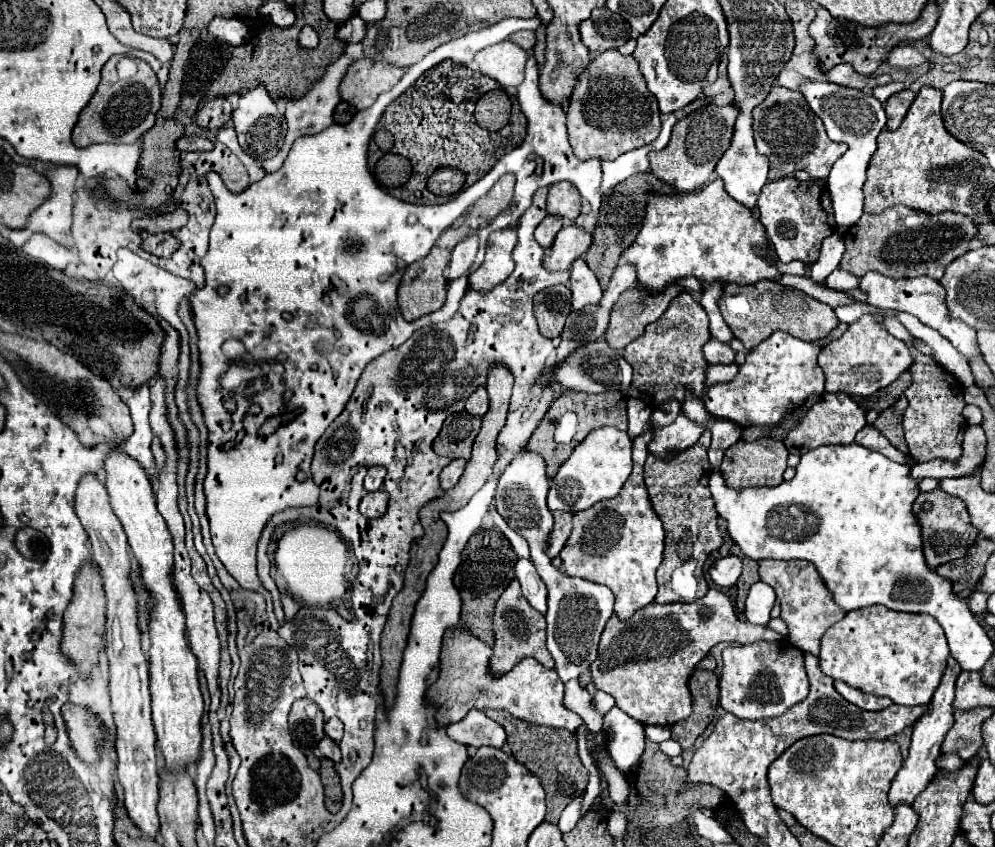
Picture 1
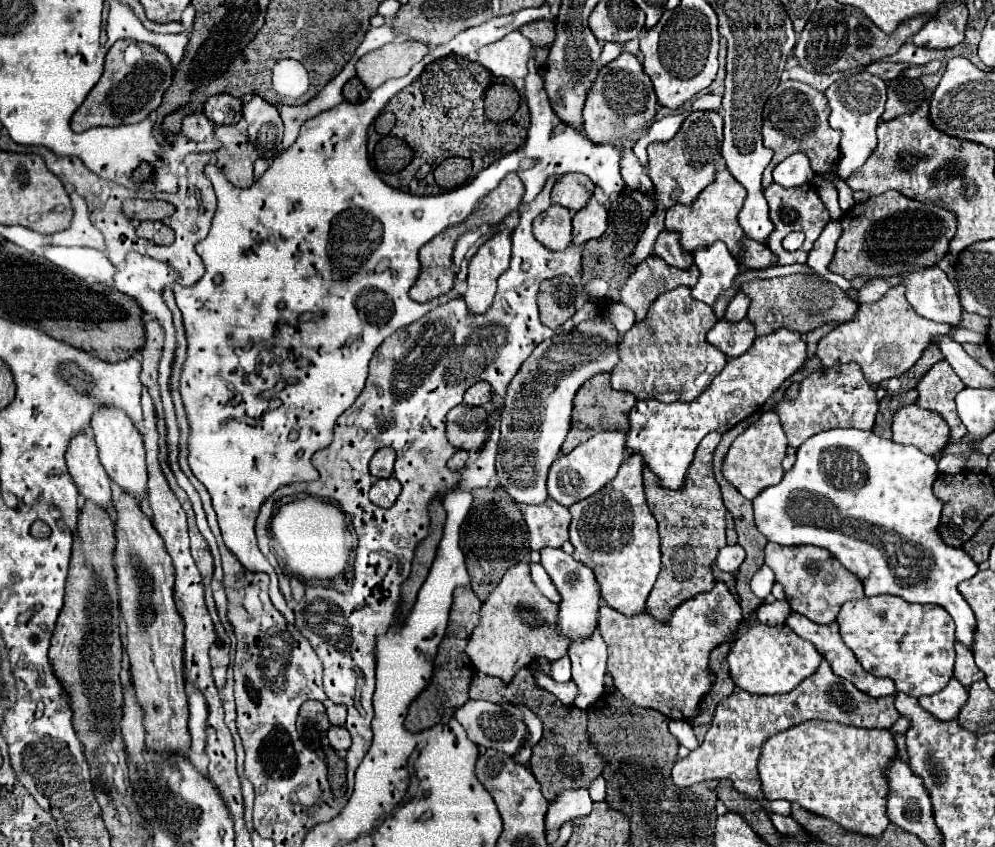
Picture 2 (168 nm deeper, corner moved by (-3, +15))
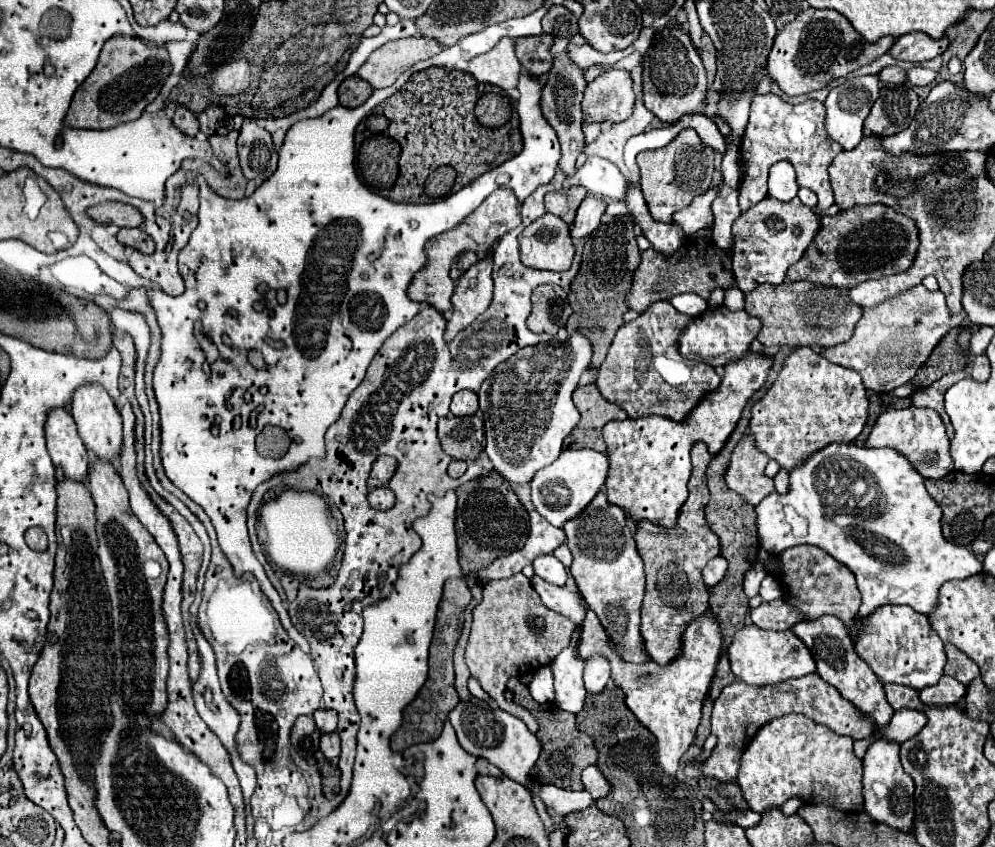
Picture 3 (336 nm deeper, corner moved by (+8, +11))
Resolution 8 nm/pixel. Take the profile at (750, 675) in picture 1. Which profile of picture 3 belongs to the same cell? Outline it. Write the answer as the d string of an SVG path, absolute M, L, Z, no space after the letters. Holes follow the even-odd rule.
M754 624L739 629L733 637L733 643L727 649L731 661L731 671L737 681L747 685L775 685L787 679L797 679L815 671L815 661L805 647L805 643L791 631L763 631Z

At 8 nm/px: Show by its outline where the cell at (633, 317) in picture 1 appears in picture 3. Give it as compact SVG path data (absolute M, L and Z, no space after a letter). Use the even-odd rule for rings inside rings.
M685 241L681 249L671 257L663 257L655 253L653 249L641 251L641 263L637 271L633 273L633 285L631 285L631 291L625 295L625 301L629 309L643 313L651 303L659 299L671 299L673 295L681 295L681 293L697 293L699 297L707 299L715 287L729 289L733 285L735 281L733 281L731 257L727 257L713 243L707 245L707 257L699 257L697 247L691 241ZM711 273L715 275L713 279L711 279Z

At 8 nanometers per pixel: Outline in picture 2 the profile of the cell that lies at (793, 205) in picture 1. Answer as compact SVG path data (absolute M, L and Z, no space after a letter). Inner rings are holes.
M778 183L770 185L768 191L764 191L764 197L768 201L768 207L770 207L770 219L774 223L774 231L770 233L766 245L768 249L776 255L776 265L794 265L794 263L806 263L808 259L808 253L810 249L814 247L814 241L820 237L822 229L826 227L826 221L830 219L828 215L828 209L824 207L824 203L820 201L818 193L816 193L816 187L812 183L806 183L806 185L800 185L800 187L780 187ZM792 231L802 231L806 235L806 241L804 245L798 249L798 251L784 251L782 249L782 239L792 233Z

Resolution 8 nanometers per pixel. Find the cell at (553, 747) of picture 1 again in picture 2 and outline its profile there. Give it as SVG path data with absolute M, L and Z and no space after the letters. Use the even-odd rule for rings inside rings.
M524 667L516 673L510 685L504 685L500 679L476 673L472 677L470 685L470 699L484 699L492 703L522 703L528 709L532 709L544 723L544 735L538 745L532 747L532 759L530 769L534 777L538 779L542 793L548 801L556 797L556 793L564 789L578 789L578 787L590 787L590 783L602 773L604 759L598 753L598 749L592 745L590 735L586 731L586 711L576 709L574 705L564 705L554 695L540 691L534 681L534 671L530 667Z

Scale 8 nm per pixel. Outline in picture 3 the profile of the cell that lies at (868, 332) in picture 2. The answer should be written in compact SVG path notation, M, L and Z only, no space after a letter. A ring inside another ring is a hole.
M915 285L897 297L889 297L889 301L883 301L881 305L865 307L853 337L847 343L823 347L821 355L831 363L855 369L863 377L865 389L879 393L891 391L905 385L927 361L941 337L955 325L961 325L963 319L963 311L959 315L949 313L941 291L931 293L923 285Z

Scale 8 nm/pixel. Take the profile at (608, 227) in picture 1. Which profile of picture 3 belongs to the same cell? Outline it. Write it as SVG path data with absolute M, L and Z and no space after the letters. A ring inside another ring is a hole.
M621 215L609 223L599 225L585 239L581 269L571 283L569 305L573 307L573 315L567 321L567 331L569 333L583 331L591 339L593 343L591 367L599 367L603 363L617 329L623 325L621 315L627 311L623 297L631 287L633 271L641 261L633 229L635 229L635 223L631 215Z

